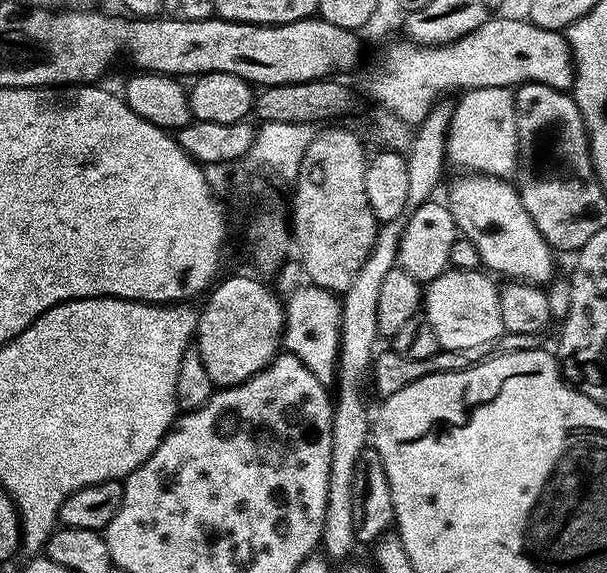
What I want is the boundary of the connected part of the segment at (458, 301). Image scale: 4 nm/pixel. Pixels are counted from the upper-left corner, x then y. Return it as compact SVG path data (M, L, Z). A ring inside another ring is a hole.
M448 269L426 284L421 304L423 318L433 325L440 348L473 349L473 345L487 347L495 339L504 335L499 304L499 287L490 274L482 270L457 271Z

